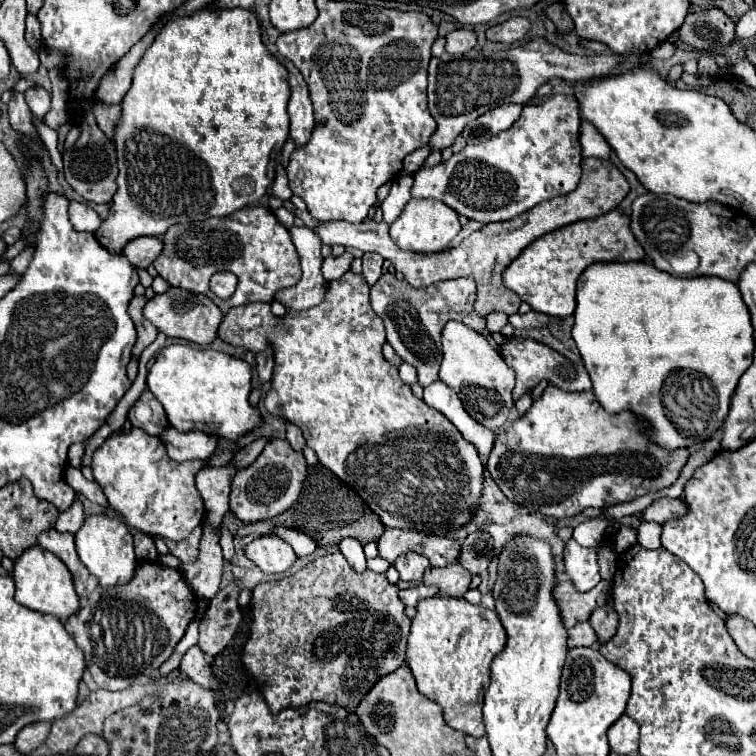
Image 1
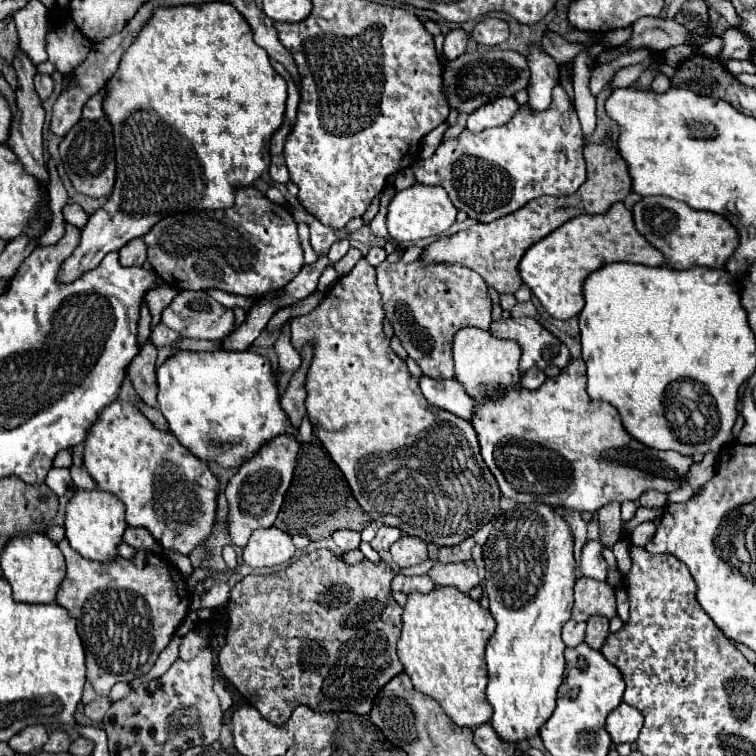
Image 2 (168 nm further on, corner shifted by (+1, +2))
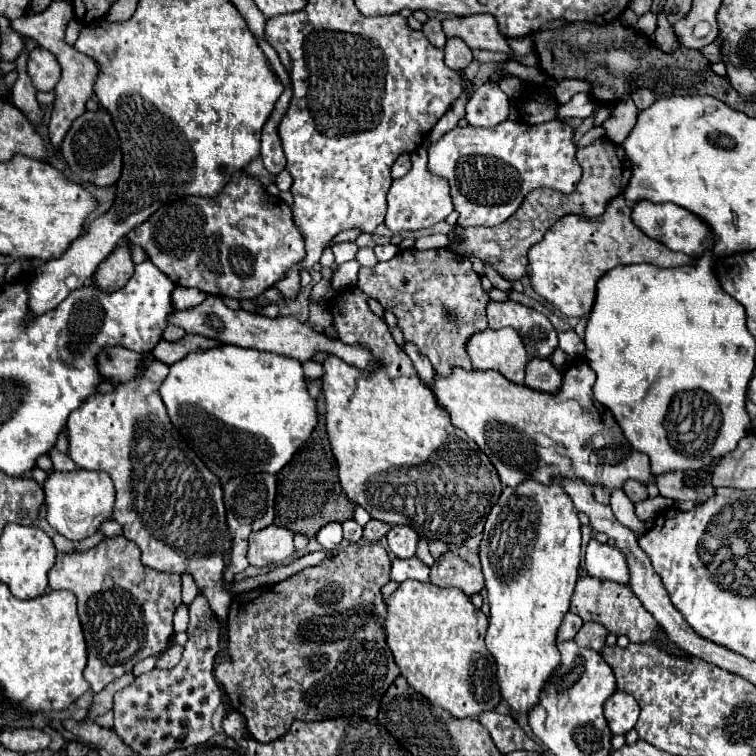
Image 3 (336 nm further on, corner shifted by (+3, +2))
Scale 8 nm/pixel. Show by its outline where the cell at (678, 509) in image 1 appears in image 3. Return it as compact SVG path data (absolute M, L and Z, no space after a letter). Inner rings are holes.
M628 480L622 490L626 492L626 496L632 500L632 502L640 502L640 500L646 500L648 498L648 492L646 492L646 486L638 480Z

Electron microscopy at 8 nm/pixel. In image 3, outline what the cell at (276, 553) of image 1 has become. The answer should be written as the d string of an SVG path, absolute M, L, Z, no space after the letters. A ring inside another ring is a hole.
M270 524L250 536L246 558L254 566L278 564L290 554L294 554L292 538L294 538L294 532L290 532L288 528Z

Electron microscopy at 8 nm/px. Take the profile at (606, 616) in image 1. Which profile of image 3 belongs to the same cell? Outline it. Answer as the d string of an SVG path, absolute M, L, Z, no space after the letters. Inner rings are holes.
M584 622L582 628L578 630L576 634L576 644L578 646L584 646L584 648L592 648L596 652L600 652L606 644L606 636L608 636L608 630L602 626L602 624L592 624L592 622Z

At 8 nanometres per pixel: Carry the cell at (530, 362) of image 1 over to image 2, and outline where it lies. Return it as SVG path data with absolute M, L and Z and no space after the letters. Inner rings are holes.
M500 318L490 324L490 334L500 340L512 340L522 348L520 374L528 372L530 368L566 368L572 360L568 348L546 328L542 328L534 318Z

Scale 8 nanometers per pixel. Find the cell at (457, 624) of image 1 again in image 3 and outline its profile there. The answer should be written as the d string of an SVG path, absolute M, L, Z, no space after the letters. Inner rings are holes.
M406 580L386 600L388 616L382 624L394 662L408 684L456 718L478 716L500 702L496 660L484 644L488 618L474 608L460 588L440 588L430 582Z

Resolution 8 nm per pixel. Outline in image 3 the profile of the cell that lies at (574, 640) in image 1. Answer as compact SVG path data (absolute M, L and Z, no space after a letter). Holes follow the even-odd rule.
M568 612L562 620L562 626L558 628L558 642L566 642L566 640L572 640L578 632L578 628L582 626L582 618L576 616L574 612Z

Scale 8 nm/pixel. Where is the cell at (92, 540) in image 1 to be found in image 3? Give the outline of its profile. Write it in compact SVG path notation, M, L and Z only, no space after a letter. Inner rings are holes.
M76 468L72 472L50 470L42 488L44 488L48 524L70 540L82 540L82 538L94 534L98 530L100 522L112 518L114 484L106 472L84 470L84 468Z

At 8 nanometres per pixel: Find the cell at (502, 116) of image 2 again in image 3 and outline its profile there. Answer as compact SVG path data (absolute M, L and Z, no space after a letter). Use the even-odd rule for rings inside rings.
M496 82L482 84L466 104L466 120L472 126L496 126L508 120L508 96Z

